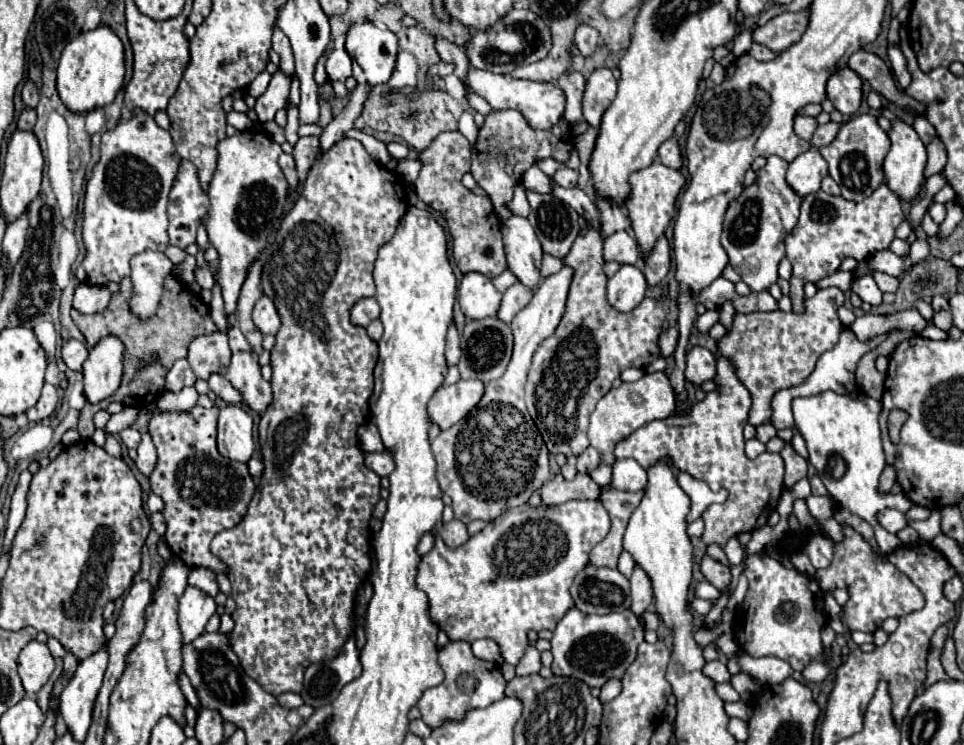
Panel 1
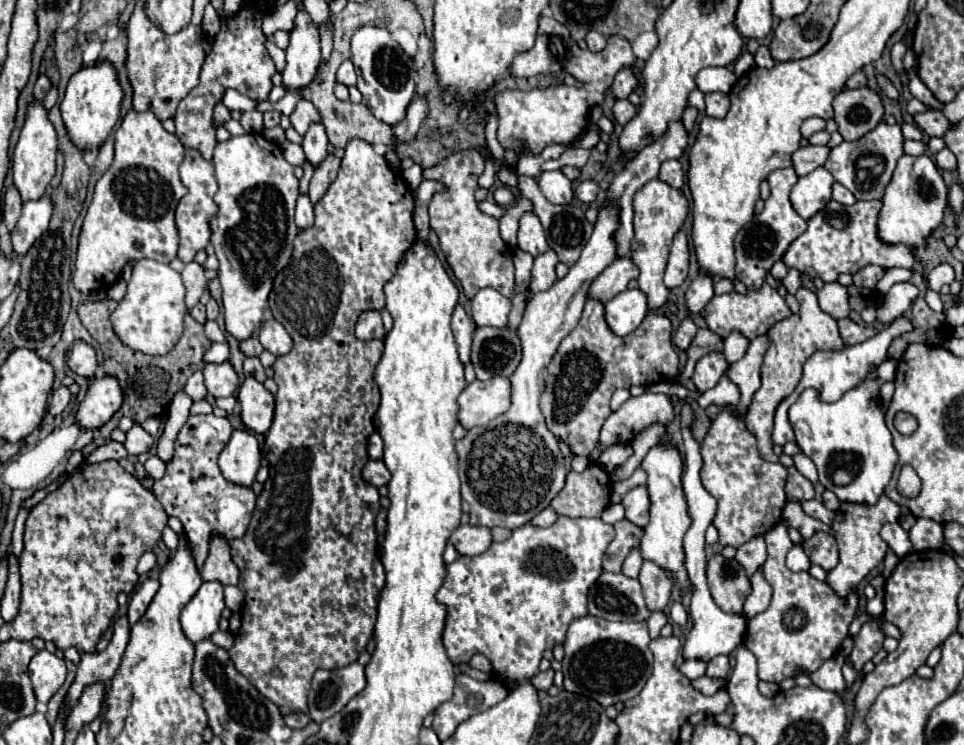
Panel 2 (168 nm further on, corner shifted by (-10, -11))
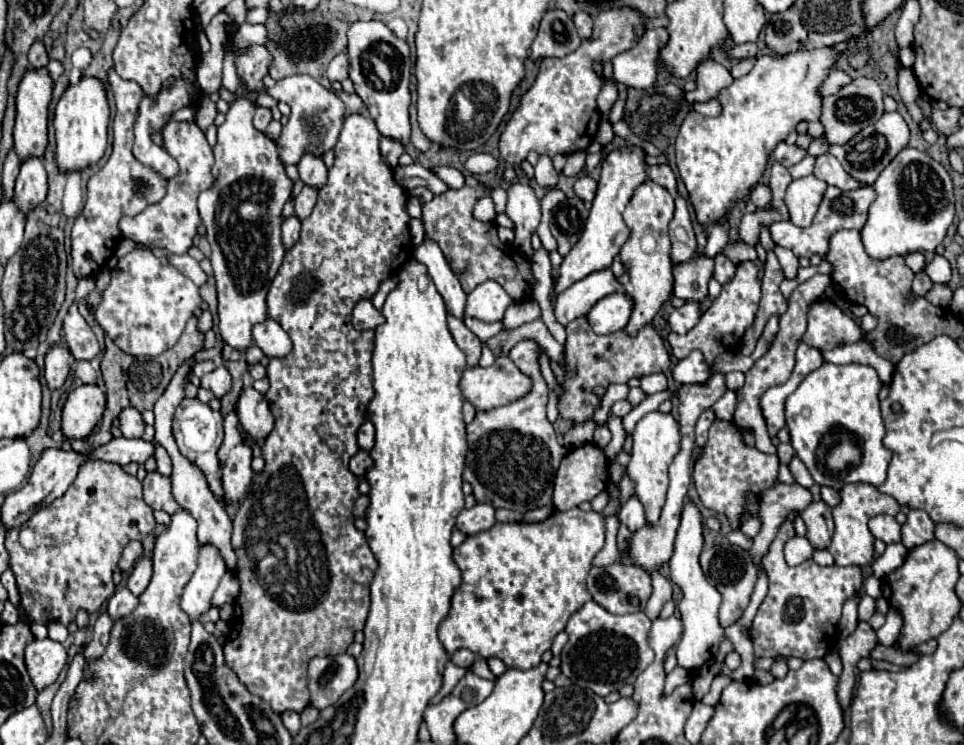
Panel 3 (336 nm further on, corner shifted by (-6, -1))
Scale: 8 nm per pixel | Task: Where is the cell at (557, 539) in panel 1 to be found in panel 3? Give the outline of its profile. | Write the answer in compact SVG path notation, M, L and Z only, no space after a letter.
M572 508L566 512L554 510L544 522L496 522L490 530L468 536L454 550L454 562L462 570L462 584L452 596L448 616L438 626L438 636L446 652L454 654L460 648L468 648L482 658L496 656L508 668L528 670L538 666L542 654L550 650L556 634L566 628L568 618L578 612L582 604L592 600L586 588L586 576L592 568L594 556L604 548L604 534L606 520L602 514Z

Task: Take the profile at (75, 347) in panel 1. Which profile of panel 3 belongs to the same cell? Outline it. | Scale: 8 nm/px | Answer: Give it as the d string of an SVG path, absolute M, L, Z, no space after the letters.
M74 304L70 306L64 318L64 338L76 360L92 360L100 352L100 346L92 328L86 324L86 320L80 316Z

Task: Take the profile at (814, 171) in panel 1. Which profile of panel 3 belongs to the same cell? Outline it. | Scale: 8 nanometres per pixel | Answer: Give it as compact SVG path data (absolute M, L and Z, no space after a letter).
M814 174L790 182L790 186L786 190L784 204L788 206L792 224L796 224L800 228L806 228L812 224L812 218L820 206L826 186L828 184L818 180Z

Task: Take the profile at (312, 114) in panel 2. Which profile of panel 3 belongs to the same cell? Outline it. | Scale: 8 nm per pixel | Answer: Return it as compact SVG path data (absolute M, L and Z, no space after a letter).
M290 76L290 78L278 80L266 92L276 100L286 102L292 110L288 124L282 128L282 132L276 140L276 148L278 148L278 154L280 154L280 160L284 166L298 164L298 160L304 154L312 154L312 156L322 158L328 150L332 150L336 146L338 134L344 124L346 106L332 90L324 88L322 84L318 84L310 76Z

